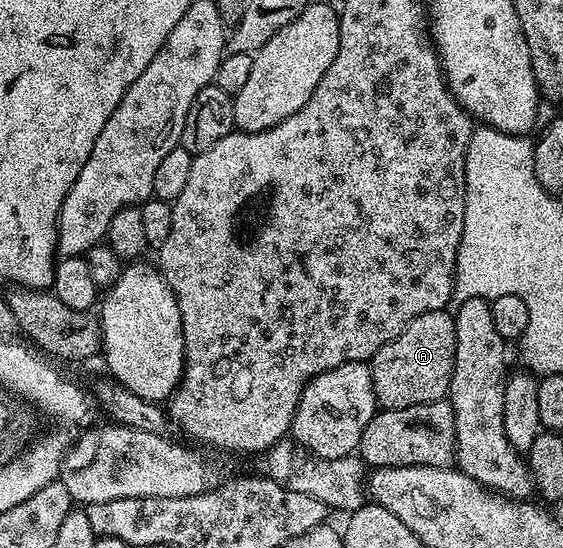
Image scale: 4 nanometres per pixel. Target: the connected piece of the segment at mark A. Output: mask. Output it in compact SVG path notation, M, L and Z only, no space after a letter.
M449 309L424 312L409 322L384 348L369 359L372 388L379 407L384 410L412 408L412 404L443 401L450 393L450 381L456 360L456 324Z

